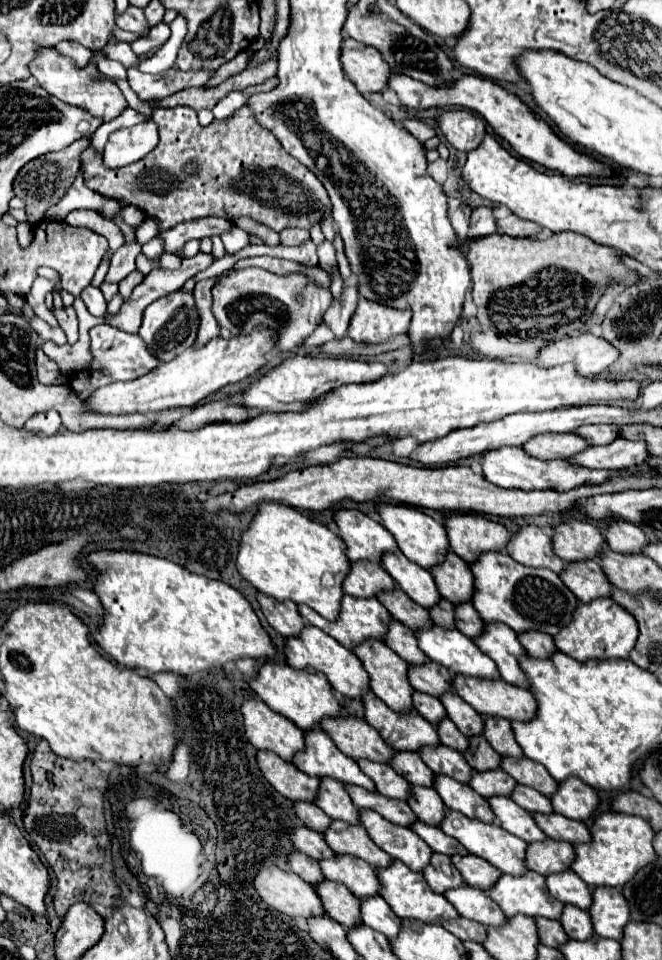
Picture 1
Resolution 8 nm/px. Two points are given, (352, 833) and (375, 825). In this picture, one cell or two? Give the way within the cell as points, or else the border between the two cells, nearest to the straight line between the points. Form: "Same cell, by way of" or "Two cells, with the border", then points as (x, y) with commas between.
Two cells, with the border (359, 823), (366, 829), (367, 835), (374, 841), (374, 844), (379, 846), (384, 852), (387, 852), (387, 855), (390, 855), (393, 859)

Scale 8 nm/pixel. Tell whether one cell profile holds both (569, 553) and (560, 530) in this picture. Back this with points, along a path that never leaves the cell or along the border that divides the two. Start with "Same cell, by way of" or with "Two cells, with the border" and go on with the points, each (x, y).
Same cell, by way of (568, 546), (566, 533)

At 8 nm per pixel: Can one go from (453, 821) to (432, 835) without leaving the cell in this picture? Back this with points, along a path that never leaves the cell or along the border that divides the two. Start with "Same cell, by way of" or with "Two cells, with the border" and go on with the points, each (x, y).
Two cells, with the border (439, 826), (444, 834), (451, 836), (451, 839), (458, 840), (469, 853)

